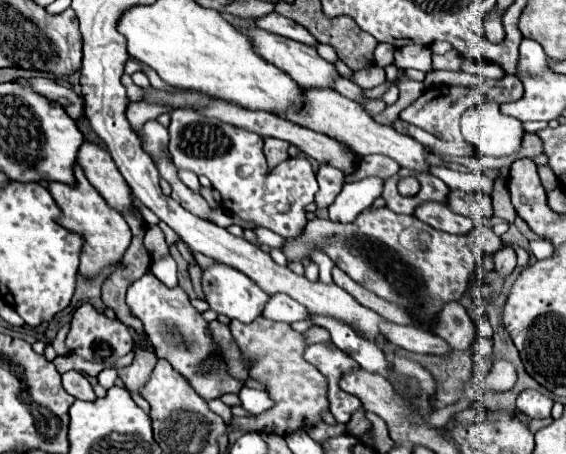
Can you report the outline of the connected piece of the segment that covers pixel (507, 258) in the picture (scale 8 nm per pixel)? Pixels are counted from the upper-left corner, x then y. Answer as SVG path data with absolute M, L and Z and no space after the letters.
M506 246L494 254L494 270L498 276L508 276L508 274L512 274L514 268L516 268L516 254L510 246Z

